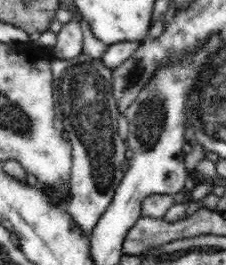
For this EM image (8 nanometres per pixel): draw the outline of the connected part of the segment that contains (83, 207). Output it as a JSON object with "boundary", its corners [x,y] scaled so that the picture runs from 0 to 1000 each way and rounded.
{"boundary":[[[367,196],[301,226],[221,215],[217,226],[230,230],[221,249],[243,321],[235,366],[248,449],[274,457],[319,558],[319,743],[283,781],[323,838],[394,891],[447,811],[491,774],[549,668],[540,630],[558,608],[558,570],[518,502],[527,419],[496,347],[500,279],[447,223],[412,223]]]}

